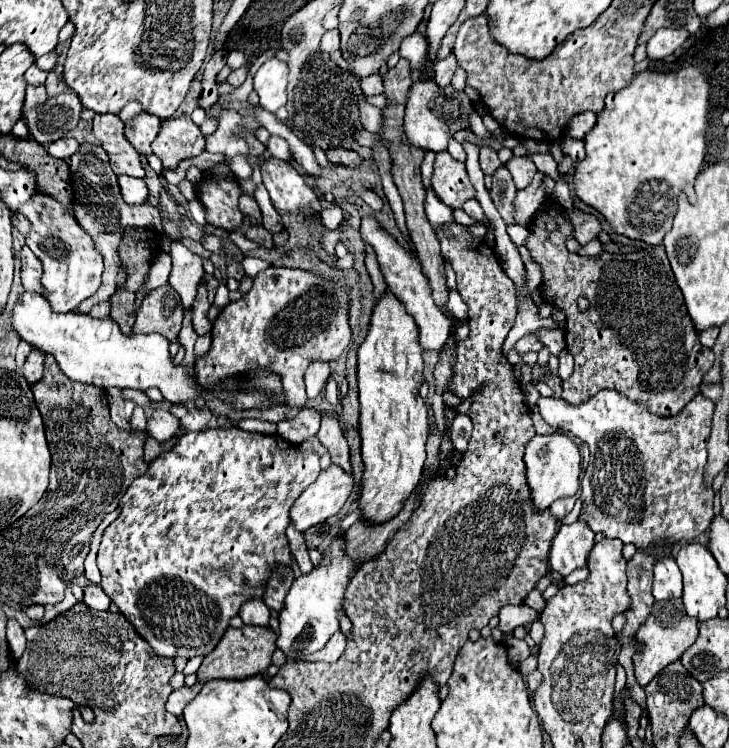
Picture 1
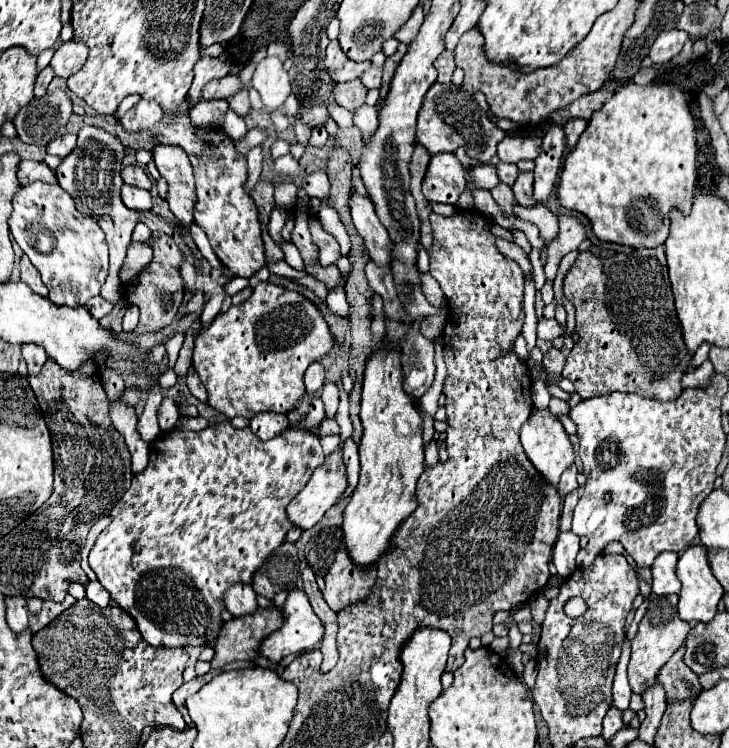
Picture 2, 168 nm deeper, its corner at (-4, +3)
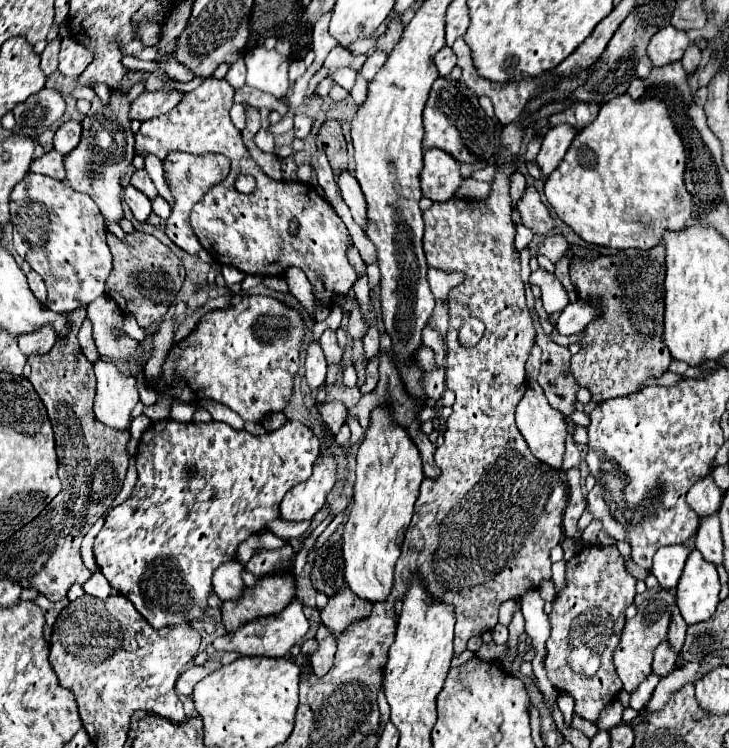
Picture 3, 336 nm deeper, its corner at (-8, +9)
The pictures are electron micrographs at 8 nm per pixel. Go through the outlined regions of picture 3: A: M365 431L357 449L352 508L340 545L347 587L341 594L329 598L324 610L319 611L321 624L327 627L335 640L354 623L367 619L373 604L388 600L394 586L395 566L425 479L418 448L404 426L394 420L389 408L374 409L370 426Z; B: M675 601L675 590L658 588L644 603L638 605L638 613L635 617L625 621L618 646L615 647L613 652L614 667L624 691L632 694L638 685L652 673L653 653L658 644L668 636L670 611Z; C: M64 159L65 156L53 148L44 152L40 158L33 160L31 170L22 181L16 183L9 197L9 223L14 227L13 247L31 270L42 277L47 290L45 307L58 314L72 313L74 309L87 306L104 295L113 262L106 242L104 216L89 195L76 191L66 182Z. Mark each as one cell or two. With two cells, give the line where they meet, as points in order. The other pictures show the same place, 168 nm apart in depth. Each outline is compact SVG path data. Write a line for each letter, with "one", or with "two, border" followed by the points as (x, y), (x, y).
A: two, border (347, 585), (357, 596), (373, 603)
B: one
C: two, border (30, 170), (47, 175), (64, 180)

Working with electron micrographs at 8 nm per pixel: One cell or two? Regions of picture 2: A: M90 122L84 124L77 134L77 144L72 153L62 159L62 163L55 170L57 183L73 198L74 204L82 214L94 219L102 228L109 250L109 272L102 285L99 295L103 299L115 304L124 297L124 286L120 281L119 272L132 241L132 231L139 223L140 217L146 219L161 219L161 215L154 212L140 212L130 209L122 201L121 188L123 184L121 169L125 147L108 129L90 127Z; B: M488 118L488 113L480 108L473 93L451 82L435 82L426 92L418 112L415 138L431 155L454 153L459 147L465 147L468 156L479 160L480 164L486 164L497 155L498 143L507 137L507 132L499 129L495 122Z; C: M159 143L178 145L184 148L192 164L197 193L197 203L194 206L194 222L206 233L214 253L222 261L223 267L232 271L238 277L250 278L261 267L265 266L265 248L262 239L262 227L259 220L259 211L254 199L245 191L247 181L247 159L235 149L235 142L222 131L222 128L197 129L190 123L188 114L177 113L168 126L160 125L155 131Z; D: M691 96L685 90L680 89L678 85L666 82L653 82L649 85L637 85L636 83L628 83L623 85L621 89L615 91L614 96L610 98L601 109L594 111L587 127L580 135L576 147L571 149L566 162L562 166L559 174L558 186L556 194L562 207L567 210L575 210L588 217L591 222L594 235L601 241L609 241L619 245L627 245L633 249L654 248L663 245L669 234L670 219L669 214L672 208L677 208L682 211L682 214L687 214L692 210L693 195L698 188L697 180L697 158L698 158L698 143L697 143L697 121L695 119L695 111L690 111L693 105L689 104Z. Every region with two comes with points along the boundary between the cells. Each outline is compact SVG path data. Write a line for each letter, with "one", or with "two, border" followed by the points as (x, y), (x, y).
A: one
B: one
C: one
D: one

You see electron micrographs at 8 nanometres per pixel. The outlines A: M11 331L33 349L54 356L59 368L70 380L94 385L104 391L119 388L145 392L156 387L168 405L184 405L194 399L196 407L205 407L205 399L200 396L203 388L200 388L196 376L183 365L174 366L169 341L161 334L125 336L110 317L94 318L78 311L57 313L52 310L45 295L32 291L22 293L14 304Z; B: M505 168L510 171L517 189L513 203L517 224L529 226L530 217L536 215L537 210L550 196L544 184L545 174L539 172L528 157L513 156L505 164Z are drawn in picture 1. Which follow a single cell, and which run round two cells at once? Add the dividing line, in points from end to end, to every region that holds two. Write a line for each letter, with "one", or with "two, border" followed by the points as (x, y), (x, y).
A: one
B: two, border (538, 172), (526, 187), (517, 190)

